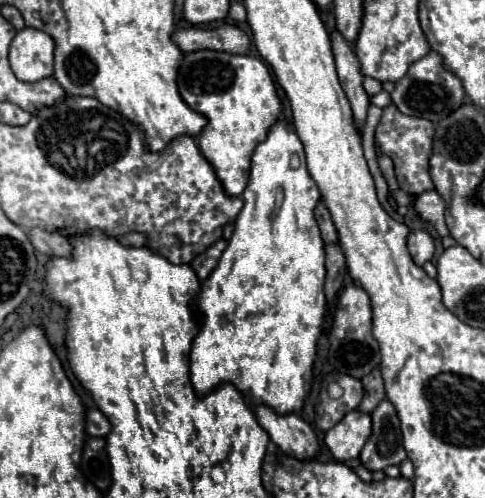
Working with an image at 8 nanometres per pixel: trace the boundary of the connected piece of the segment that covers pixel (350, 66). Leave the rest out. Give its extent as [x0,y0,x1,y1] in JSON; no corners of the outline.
[331,30,369,128]

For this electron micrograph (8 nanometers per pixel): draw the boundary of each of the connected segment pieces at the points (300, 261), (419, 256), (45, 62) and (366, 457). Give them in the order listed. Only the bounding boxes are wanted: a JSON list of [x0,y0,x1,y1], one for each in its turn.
[[191,120,327,414],[407,229,435,266],[9,28,55,82],[361,400,407,472]]

